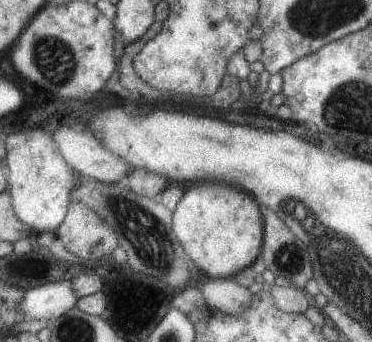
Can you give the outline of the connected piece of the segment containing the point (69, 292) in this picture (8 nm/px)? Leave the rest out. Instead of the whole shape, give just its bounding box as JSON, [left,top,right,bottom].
[17,281,76,321]

